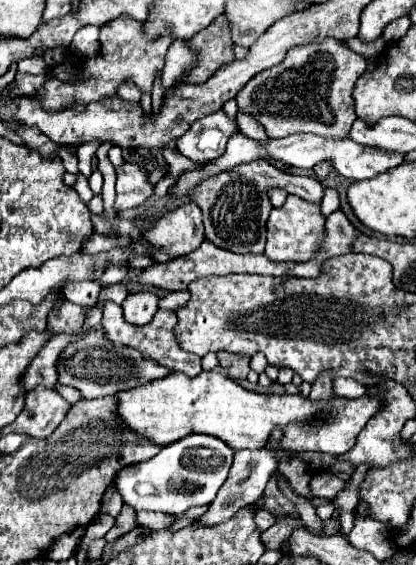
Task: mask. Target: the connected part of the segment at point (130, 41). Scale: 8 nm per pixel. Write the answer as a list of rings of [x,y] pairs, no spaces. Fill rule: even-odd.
[[[114,18],[114,22],[106,22],[106,26],[100,26],[100,50],[92,58],[78,58],[76,60],[76,74],[78,80],[68,84],[60,82],[56,76],[48,78],[42,88],[32,92],[26,98],[38,98],[42,102],[42,108],[46,110],[66,110],[66,106],[88,106],[90,102],[100,102],[102,98],[110,98],[118,94],[118,88],[122,82],[130,80],[134,82],[142,92],[152,92],[154,78],[164,66],[168,48],[172,46],[174,38],[158,36],[148,38],[144,34],[144,24],[134,22],[134,18]]]

